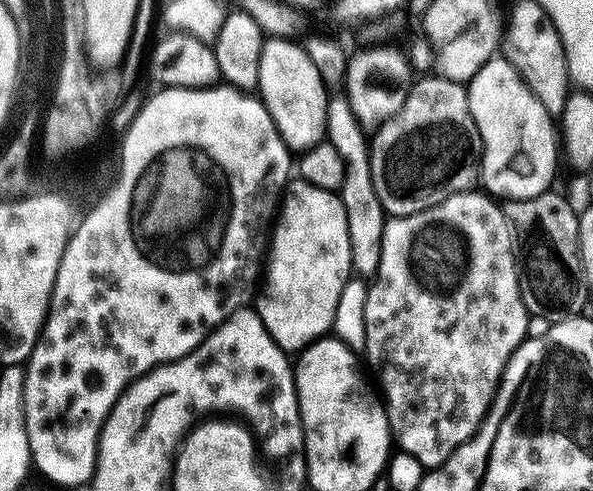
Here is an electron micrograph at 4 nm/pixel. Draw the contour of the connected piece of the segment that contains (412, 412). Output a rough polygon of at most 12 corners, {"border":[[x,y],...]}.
{"border":[[482,191],[390,217],[364,303],[397,448],[487,420],[532,324]]}

